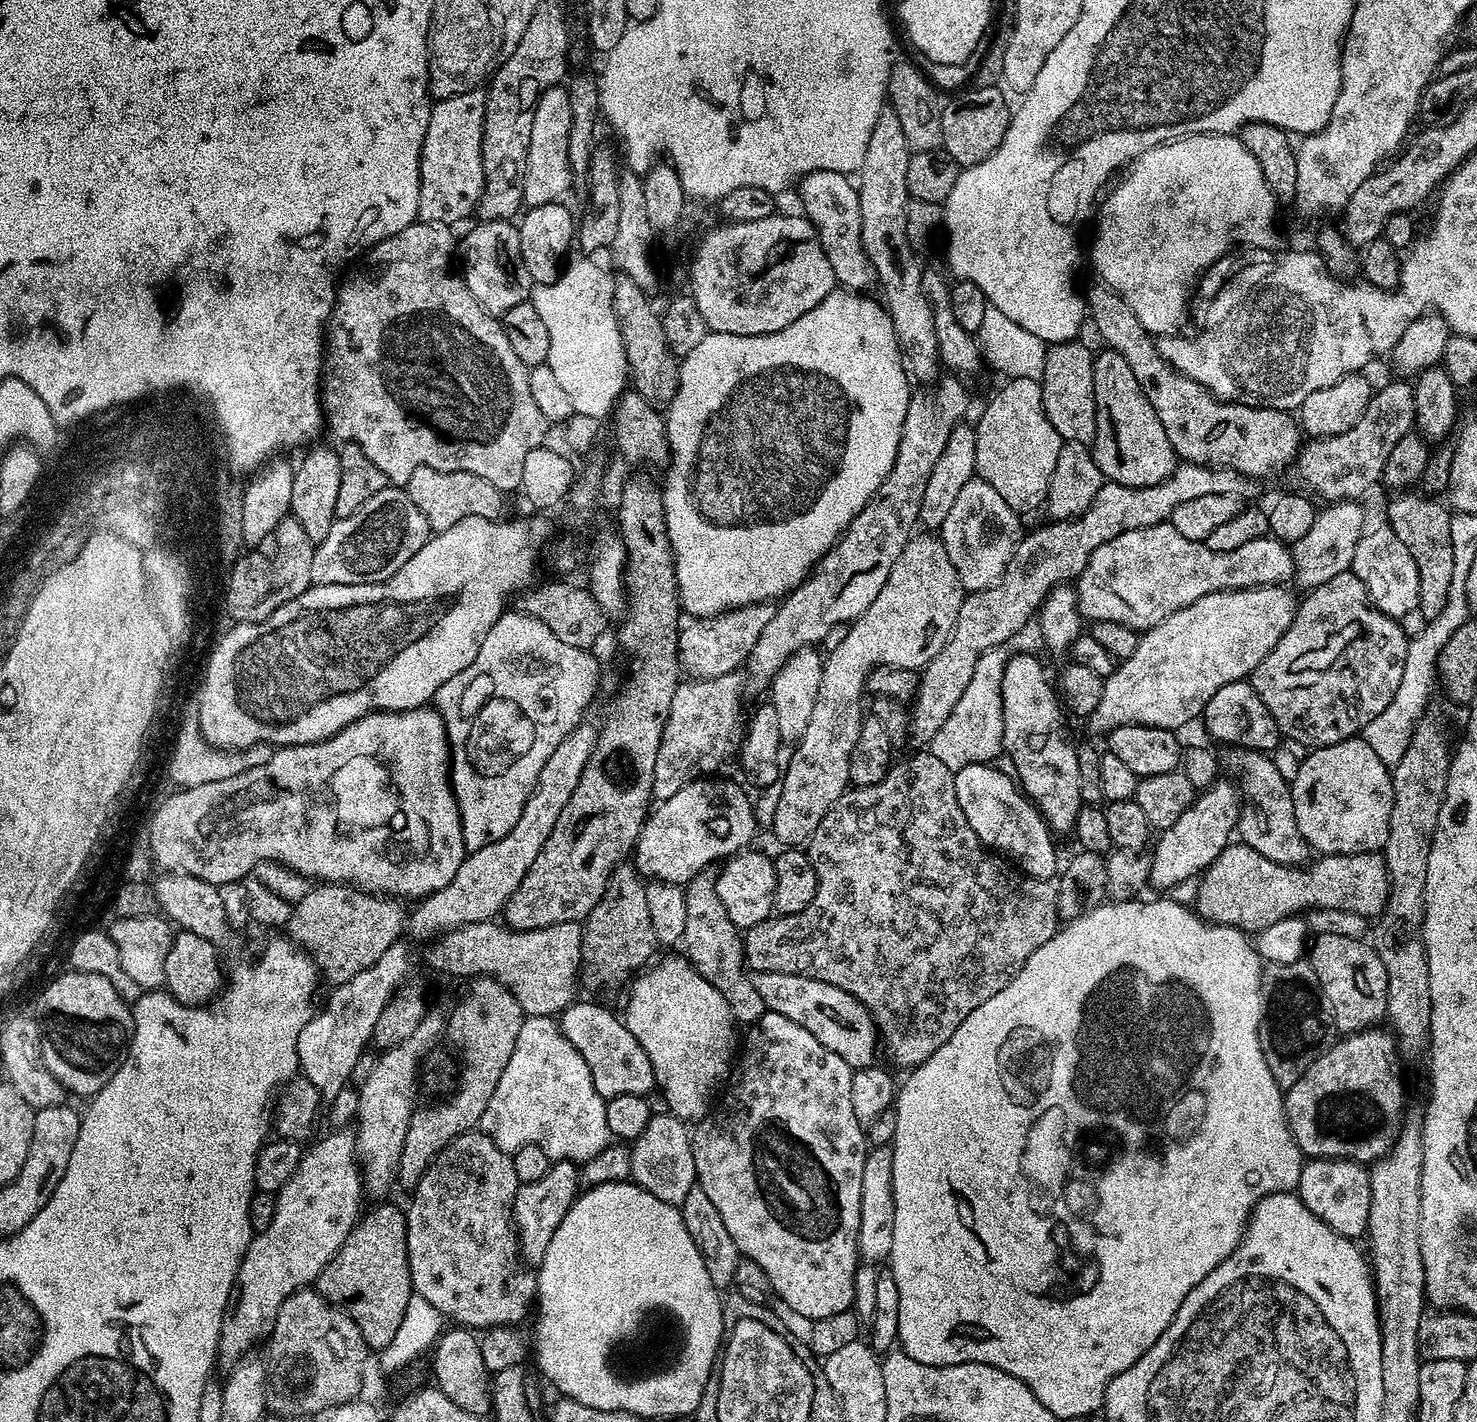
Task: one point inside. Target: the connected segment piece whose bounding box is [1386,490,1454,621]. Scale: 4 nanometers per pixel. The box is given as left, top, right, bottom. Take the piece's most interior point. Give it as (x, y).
(1423, 524)

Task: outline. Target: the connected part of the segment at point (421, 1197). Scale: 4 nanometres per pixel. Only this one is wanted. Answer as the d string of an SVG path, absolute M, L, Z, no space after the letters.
M469 1130L454 1137L453 1140L444 1147L444 1150L433 1158L431 1166L422 1174L422 1178L411 1193L411 1196L413 1195L412 1201L406 1204L406 1215L408 1218L406 1246L408 1247L408 1265L410 1266L412 1291L415 1295L426 1298L426 1302L430 1302L430 1306L434 1306L440 1311L441 1316L469 1330L487 1330L490 1328L503 1328L505 1326L520 1326L516 1324L522 1323L523 1320L527 1318L528 1311L530 1311L529 1316L533 1311L534 1301L536 1300L537 1273L529 1270L521 1263L520 1245L516 1239L516 1230L512 1222L512 1203L514 1202L516 1192L520 1189L520 1186L518 1174L514 1174L514 1162L512 1161L511 1155L500 1150L484 1132Z

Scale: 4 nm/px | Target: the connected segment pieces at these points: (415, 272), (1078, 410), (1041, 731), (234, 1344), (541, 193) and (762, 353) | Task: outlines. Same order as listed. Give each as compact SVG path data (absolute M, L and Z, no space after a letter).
M417 222L406 226L406 230L398 230L398 234L390 234L390 238L378 241L359 257L356 269L348 277L339 281L336 290L336 301L332 307L332 316L326 325L326 343L322 361L322 416L326 428L340 439L340 442L357 444L386 474L389 485L407 485L410 474L418 470L418 466L430 466L443 472L465 472L478 474L478 478L486 478L490 486L500 492L511 494L517 491L522 482L522 469L530 450L541 447L550 431L548 419L538 410L534 397L530 394L530 378L528 367L514 354L510 341L506 339L504 325L497 317L490 315L476 301L474 294L464 284L459 275L452 276L448 263L454 260L454 249L457 247L457 237L452 237L453 229L446 224L425 224Z
M1077 338L1047 345L1045 370L1039 380L1042 406L1050 426L1058 430L1061 441L1091 445L1096 437L1096 399L1094 398L1094 352Z
M1032 654L1011 656L1002 678L1004 707L1004 746L1016 767L1015 779L1029 800L1040 810L1053 833L1071 833L1076 826L1082 801L1078 790L1078 758L1074 744L1068 741L1058 692L1048 685L1048 676Z
M332 1130L312 1149L300 1157L300 1169L293 1174L290 1182L275 1193L276 1205L274 1218L266 1230L253 1235L246 1254L240 1259L240 1269L236 1275L236 1287L232 1289L232 1299L224 1311L220 1327L220 1351L218 1360L221 1365L233 1366L249 1355L256 1340L263 1341L272 1330L278 1310L290 1294L315 1285L322 1270L334 1258L334 1254L346 1242L350 1230L361 1215L360 1192L362 1196L362 1173L356 1158L356 1141L347 1131Z
M556 85L541 92L538 106L535 108L533 129L530 132L527 174L523 180L524 204L527 207L561 201L571 182L574 182L568 156L572 118L570 98L565 87Z
M834 290L829 296L822 298L822 302L818 302L818 306L814 306L814 310L802 314L802 318L798 318L798 322L790 322L790 326L786 326L774 334L739 336L738 334L709 331L699 342L698 346L695 346L694 349L682 356L678 367L680 369L678 386L676 387L674 398L666 406L666 415L664 416L664 430L668 439L668 455L670 459L666 465L668 473L664 476L664 484L662 483L662 499L664 502L664 526L668 531L668 541L672 547L672 558L676 566L676 594L680 597L680 607L689 617L707 618L717 616L719 612L727 612L729 608L740 608L744 604L762 604L775 601L787 593L793 592L808 577L809 572L816 567L819 560L840 539L844 529L859 514L862 506L866 506L866 502L870 502L874 490L878 490L878 486L882 486L886 474L890 474L890 470L894 466L896 455L898 454L898 444L902 438L902 426L906 422L906 410L908 409L910 395L910 387L908 388L910 376L906 371L906 361L900 351L900 344L894 334L892 318L888 314L888 309L884 307L879 299L871 300L868 294L857 294L851 290Z

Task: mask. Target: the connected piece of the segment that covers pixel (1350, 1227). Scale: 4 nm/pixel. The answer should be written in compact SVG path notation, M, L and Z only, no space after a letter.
M1312 1158L1307 1161L1300 1175L1298 1195L1300 1201L1308 1207L1313 1214L1326 1226L1330 1226L1339 1236L1349 1238L1363 1237L1368 1231L1368 1219L1370 1218L1370 1178L1369 1169L1363 1164L1357 1164L1355 1160L1343 1158Z

